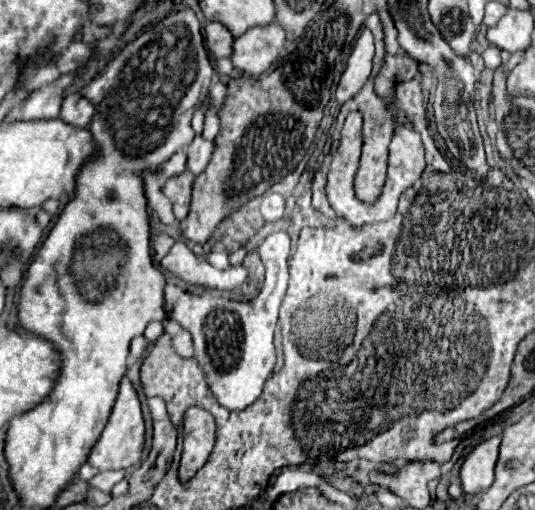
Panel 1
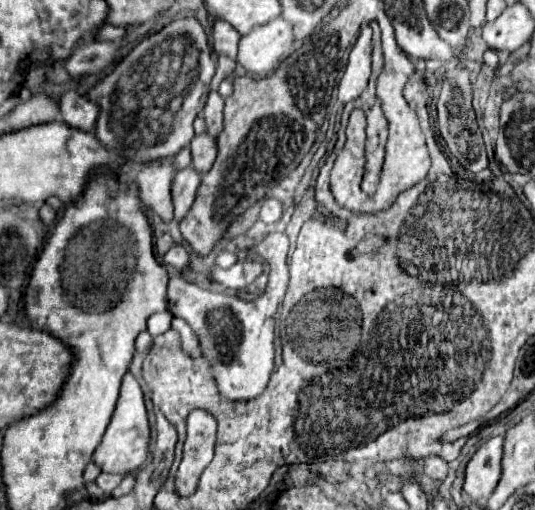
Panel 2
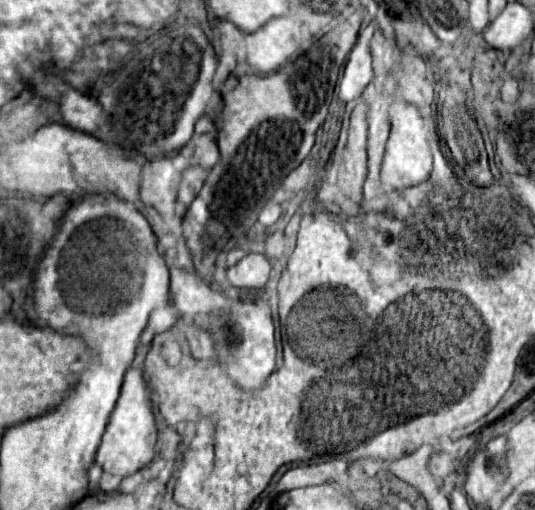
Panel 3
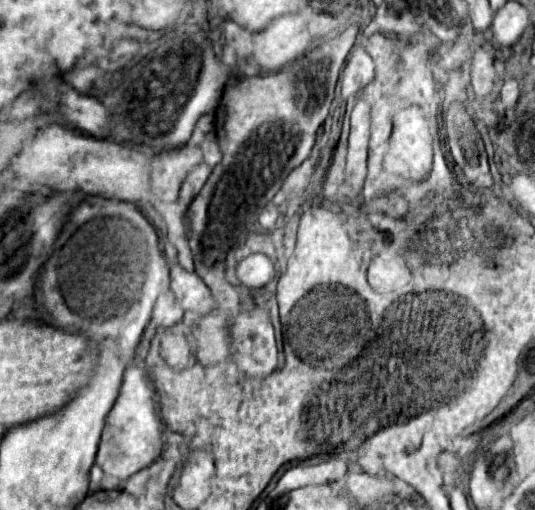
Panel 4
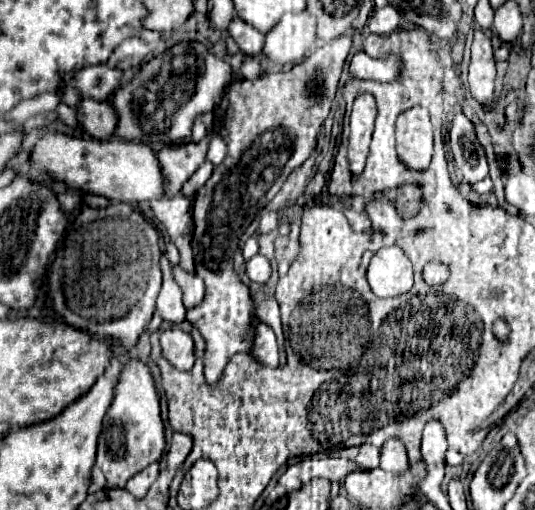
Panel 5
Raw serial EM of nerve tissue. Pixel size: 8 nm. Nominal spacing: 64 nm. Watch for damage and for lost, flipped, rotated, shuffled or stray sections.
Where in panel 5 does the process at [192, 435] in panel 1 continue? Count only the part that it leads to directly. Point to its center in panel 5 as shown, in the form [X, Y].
[200, 489]

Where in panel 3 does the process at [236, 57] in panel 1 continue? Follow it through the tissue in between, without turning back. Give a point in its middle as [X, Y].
[269, 50]

